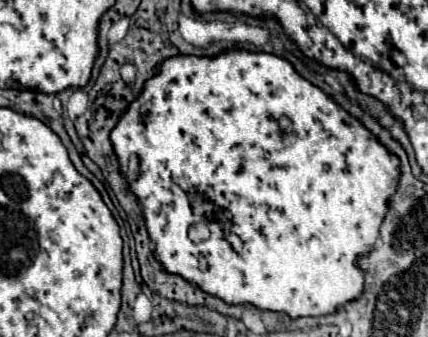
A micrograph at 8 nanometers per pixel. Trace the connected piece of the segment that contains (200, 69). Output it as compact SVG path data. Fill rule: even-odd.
M246 49L222 51L214 57L176 55L176 59L166 59L160 65L160 75L154 75L152 79L148 79L148 83L144 83L144 91L128 105L126 113L114 125L114 129L110 133L110 141L112 141L114 155L120 165L120 175L124 175L130 191L138 197L138 203L142 205L146 229L154 243L156 259L160 259L160 263L164 263L164 269L172 271L172 275L180 275L182 279L188 279L188 283L196 283L198 289L202 289L204 293L208 293L212 297L222 299L228 305L246 305L248 303L262 311L284 313L290 319L328 315L328 313L344 307L344 303L360 299L360 295L364 293L366 271L356 265L356 257L364 257L364 255L372 253L374 241L380 233L380 223L382 223L384 215L388 213L388 199L392 197L392 191L396 191L396 179L400 179L400 159L396 153L390 153L386 149L386 145L382 145L380 139L372 131L368 131L356 117L352 117L334 99L330 99L320 87L312 85L302 75L298 75L298 71L292 67L290 61L286 61L278 55L272 55L272 53L246 51ZM282 117L286 117L292 123L292 129L286 131L284 135L278 125L278 121ZM130 155L138 155L138 171L128 171ZM196 193L204 195L220 211L228 211L232 231L244 243L242 253L234 253L232 247L226 241L222 241L222 237L220 237L222 227L218 223L210 223L212 235L206 241L194 243L188 239L188 227L198 221L198 217L192 213L192 207L190 207ZM200 255L206 255L206 261L208 261L206 271L200 269Z

